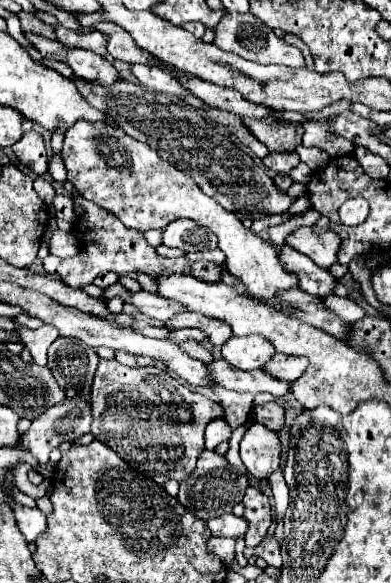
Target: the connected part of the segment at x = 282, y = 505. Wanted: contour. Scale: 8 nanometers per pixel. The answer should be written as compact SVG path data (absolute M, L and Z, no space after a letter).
M281 465L269 477L269 483L274 497L273 505L278 517L274 535L277 538L277 541L281 544L283 540L283 516L289 506L290 500L289 489L287 488L287 484L284 480Z

